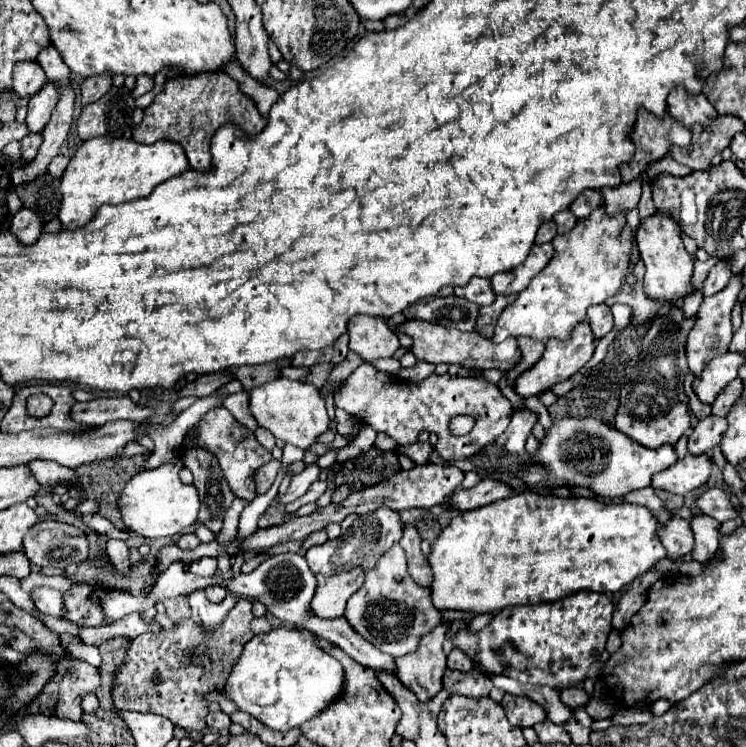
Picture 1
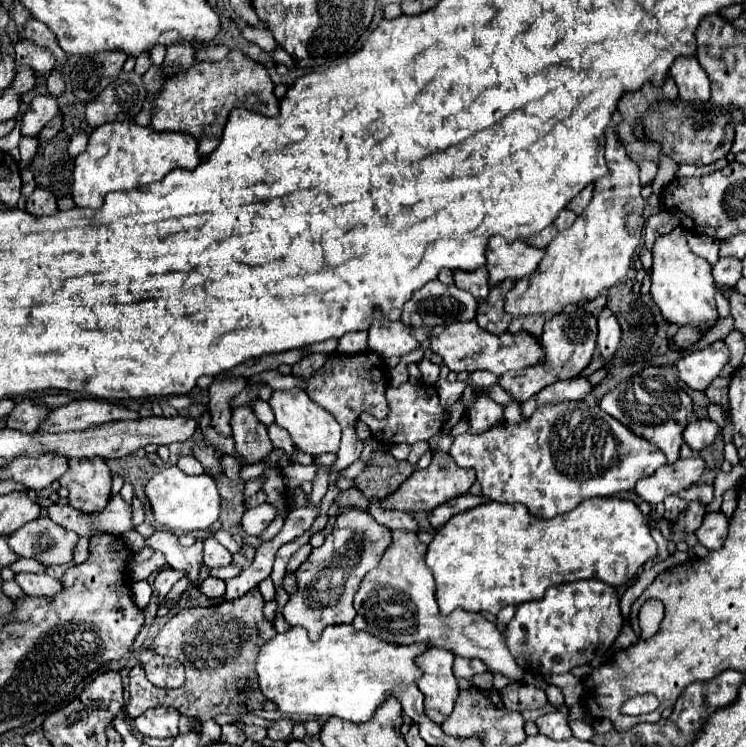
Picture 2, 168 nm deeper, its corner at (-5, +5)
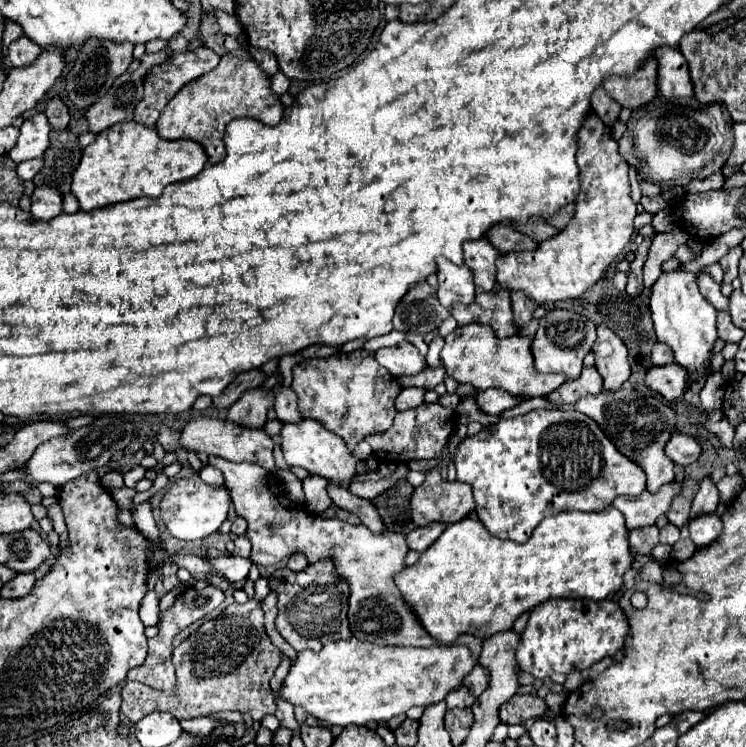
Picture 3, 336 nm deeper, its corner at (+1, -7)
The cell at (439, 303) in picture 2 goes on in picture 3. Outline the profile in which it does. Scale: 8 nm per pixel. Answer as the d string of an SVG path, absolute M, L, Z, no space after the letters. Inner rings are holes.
M417 284L411 288L401 304L395 310L393 326L403 334L429 334L433 328L439 328L451 312L441 306L437 294L429 284Z

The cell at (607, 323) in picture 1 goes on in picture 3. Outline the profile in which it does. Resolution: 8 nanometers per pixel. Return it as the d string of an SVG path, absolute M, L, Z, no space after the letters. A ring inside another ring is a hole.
M597 326L597 340L593 344L595 368L603 376L605 390L619 390L629 378L631 368L627 362L627 348L623 340L609 328Z

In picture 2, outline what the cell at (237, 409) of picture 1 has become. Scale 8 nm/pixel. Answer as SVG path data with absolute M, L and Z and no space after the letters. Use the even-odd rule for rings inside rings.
M255 400L251 406L253 406L253 410L255 410L257 418L259 418L265 426L269 426L269 424L273 424L273 422L275 422L275 416L273 416L271 406L269 406L267 402L263 402L263 400Z

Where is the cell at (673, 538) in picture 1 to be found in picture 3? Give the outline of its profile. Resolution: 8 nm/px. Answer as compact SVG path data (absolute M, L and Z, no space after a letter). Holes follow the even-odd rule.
M705 478L699 486L699 492L697 496L693 498L693 506L691 506L691 520L701 516L701 514L709 514L709 512L715 512L717 508L717 502L719 502L719 490L715 488L715 484Z

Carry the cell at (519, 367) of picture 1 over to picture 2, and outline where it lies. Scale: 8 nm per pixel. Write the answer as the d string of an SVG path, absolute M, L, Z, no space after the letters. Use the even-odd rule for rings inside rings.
M519 316L519 320L511 320L509 330L511 330L511 332L527 330L527 332L531 332L533 336L541 336L543 324L545 324L545 316Z

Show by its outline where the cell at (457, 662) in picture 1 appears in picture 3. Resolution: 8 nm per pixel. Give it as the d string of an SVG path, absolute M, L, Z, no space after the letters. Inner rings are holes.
M477 664L473 668L473 672L469 672L469 676L463 678L463 686L467 686L475 696L483 694L485 688L489 686L489 670L483 668L481 664Z

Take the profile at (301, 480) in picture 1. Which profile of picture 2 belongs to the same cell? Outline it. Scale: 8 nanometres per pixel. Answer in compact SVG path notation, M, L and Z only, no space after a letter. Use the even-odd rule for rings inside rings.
M261 504L261 506L253 508L253 510L247 510L243 514L243 522L241 522L245 534L259 536L269 526L273 516L275 516L275 510L269 504Z

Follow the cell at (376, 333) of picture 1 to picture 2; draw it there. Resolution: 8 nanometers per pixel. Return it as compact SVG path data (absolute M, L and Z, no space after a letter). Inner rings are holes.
M379 314L375 324L369 328L367 348L383 358L391 358L417 350L419 342L411 336L409 328L403 322L389 322Z

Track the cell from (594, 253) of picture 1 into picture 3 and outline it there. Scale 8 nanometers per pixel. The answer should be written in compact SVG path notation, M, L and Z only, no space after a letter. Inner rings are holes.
M593 114L589 116L589 120L585 120L585 128L581 128L577 140L579 140L577 164L581 168L581 194L577 196L575 216L569 222L569 228L541 242L539 248L533 252L507 252L497 262L497 282L505 290L521 292L527 298L535 300L537 304L581 298L593 284L597 284L605 276L607 268L621 258L625 246L631 242L631 236L635 232L633 218L637 216L637 206L631 200L631 186L627 176L629 166L617 150L617 142L611 138L611 130Z

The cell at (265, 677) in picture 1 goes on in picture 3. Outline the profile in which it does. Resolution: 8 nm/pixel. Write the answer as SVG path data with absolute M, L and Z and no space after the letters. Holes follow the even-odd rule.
M351 638L351 640L337 640L337 642L325 644L325 646L321 648L321 652L311 652L309 648L297 652L297 656L295 656L291 668L289 668L289 674L285 676L285 680L283 680L283 684L281 684L281 690L277 692L277 698L285 700L285 702L289 702L289 704L293 704L293 706L305 708L305 712L307 712L309 716L313 716L313 718L317 718L317 720L321 720L321 722L325 722L325 724L329 724L329 726L351 726L351 724L355 724L355 726L365 726L365 724L369 724L369 722L387 722L387 720L391 720L393 716L407 712L411 706L427 706L427 704L433 704L433 702L443 700L447 692L451 692L453 688L457 688L457 686L461 684L461 678L467 676L475 664L477 664L477 662L469 656L469 650L467 650L465 646L443 646L443 644L439 644L439 646L431 646L431 648L393 648L393 646L365 644L365 642L353 640L353 638Z

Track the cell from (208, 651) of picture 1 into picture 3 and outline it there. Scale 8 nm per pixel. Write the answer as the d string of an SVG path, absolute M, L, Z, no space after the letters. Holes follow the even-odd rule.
M233 602L221 616L201 624L197 632L173 648L173 666L177 670L179 682L173 692L157 692L153 688L145 688L145 684L127 680L121 688L121 712L133 724L143 714L155 710L171 712L177 720L211 716L225 710L237 710L243 714L247 712L253 720L261 720L275 710L269 680L279 662L281 652L265 634L263 610L259 602Z

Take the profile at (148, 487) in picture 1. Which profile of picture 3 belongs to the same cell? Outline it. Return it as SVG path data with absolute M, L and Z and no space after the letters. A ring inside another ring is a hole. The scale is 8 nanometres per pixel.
M193 474L169 486L167 494L161 498L159 510L161 510L161 520L171 536L179 540L203 540L223 524L223 520L227 518L229 504L231 496L225 486L209 486L197 474Z

